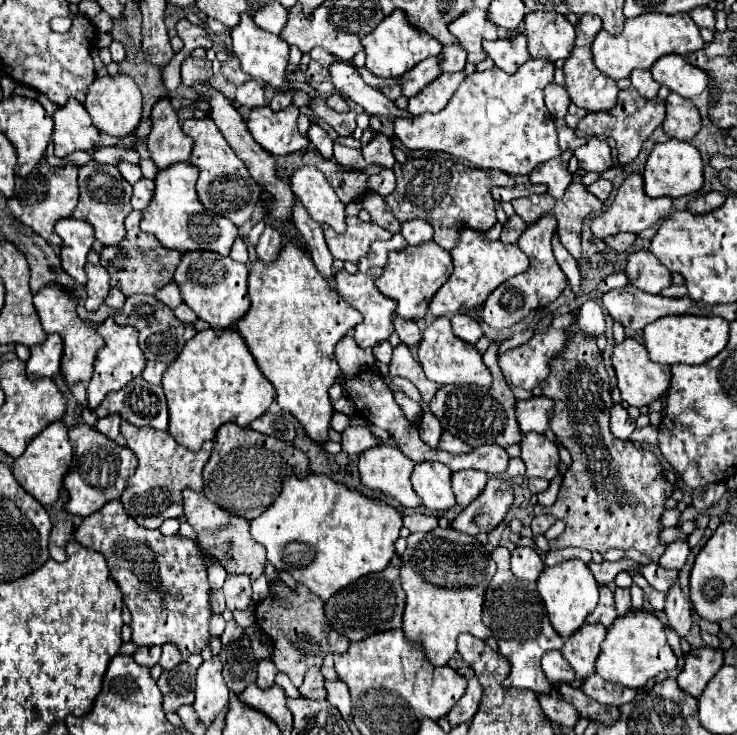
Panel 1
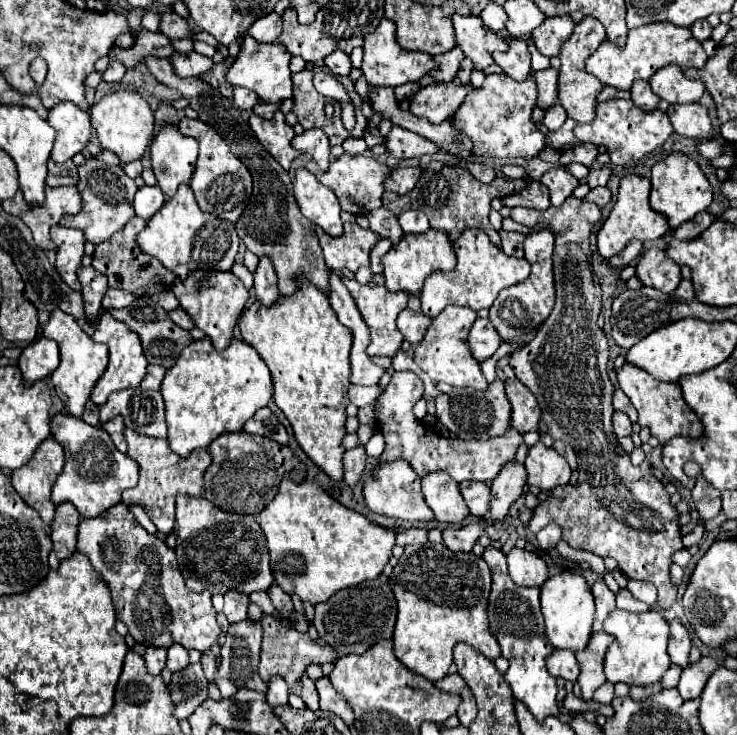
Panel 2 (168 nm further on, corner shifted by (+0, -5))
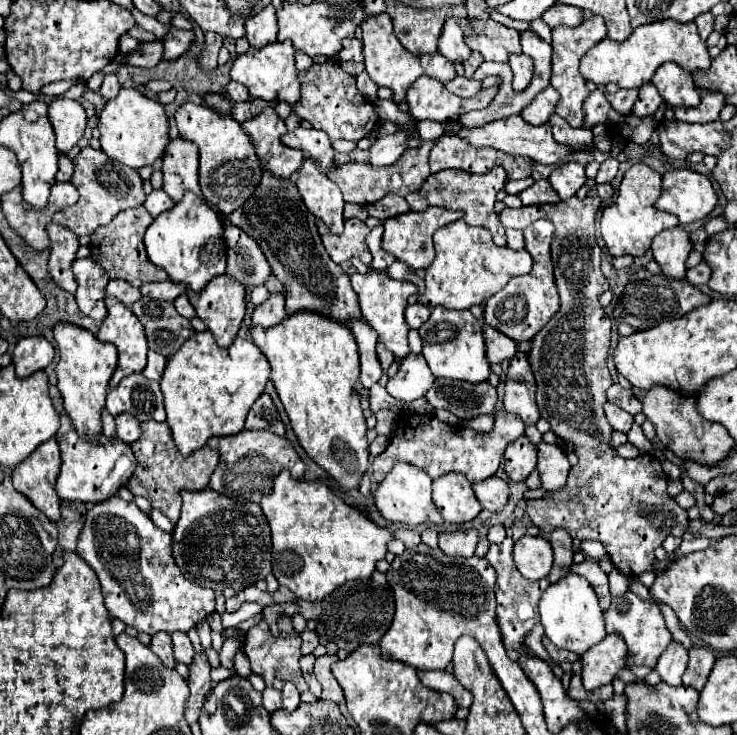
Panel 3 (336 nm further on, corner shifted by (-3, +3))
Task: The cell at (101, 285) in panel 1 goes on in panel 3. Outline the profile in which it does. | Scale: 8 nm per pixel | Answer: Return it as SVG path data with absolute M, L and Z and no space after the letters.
M91 257L75 259L73 273L79 283L79 287L75 291L77 305L81 307L81 311L87 317L91 317L95 321L103 321L103 317L107 315L103 297L105 297L105 285L109 283L109 275Z

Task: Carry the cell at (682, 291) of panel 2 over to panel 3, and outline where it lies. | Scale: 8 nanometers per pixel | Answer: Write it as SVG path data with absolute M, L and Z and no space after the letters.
M701 261L697 267L693 267L693 269L687 271L687 281L691 285L699 285L699 287L705 285L709 281L709 267L705 267L705 263Z

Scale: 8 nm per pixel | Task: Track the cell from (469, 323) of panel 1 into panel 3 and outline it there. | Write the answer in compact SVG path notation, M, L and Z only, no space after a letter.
M483 325L483 337L487 345L487 359L491 365L511 359L517 353L517 343L509 341L509 337L505 337L503 333L489 329L489 325Z

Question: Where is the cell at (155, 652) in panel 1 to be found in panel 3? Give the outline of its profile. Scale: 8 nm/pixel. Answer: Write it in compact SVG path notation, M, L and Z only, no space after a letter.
M167 633L153 635L153 641L149 647L163 661L165 667L171 667L171 669L175 667L175 659L173 659L173 651L171 651L171 635L167 635Z

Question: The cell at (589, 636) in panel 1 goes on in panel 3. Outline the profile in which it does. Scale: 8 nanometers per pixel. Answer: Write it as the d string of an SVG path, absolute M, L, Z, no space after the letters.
M607 635L601 643L581 655L583 665L583 685L587 691L593 691L601 685L613 681L615 673L625 667L625 641L617 635Z

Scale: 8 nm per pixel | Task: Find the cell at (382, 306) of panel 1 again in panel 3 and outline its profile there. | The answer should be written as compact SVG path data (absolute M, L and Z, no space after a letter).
M351 267L347 271L355 293L359 295L359 305L361 305L361 313L367 319L367 323L379 333L379 343L383 343L397 359L403 359L405 355L409 355L409 345L407 345L407 333L409 333L409 325L403 317L403 311L407 307L407 299L409 295L417 293L417 285L411 281L399 281L399 279L391 279L385 273L379 271L369 271L365 275L361 275L355 267Z

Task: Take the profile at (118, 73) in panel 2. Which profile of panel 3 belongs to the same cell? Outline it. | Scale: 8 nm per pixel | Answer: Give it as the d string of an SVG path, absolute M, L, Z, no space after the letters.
M107 73L107 75L105 75L105 81L103 81L103 85L101 85L99 95L101 95L105 101L109 101L109 99L113 99L113 97L117 95L117 91L119 91L117 75L115 75L115 73Z

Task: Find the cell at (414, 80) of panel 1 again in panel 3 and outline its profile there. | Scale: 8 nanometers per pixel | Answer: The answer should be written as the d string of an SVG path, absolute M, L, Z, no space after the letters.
M455 17L445 21L437 51L441 55L445 55L451 63L463 63L471 55L471 49L465 43L465 35L461 29L461 23L465 23L465 21L467 19L455 19Z

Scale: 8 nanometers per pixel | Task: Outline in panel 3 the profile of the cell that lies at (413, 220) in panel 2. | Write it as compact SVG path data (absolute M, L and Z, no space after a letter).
M409 193L405 199L407 199L407 203L409 203L409 207L413 211L425 211L429 207L429 203L425 201L425 197L421 197L419 193Z

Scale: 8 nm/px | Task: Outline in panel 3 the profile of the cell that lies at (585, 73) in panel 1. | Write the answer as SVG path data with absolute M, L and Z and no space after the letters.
M593 15L585 19L577 27L557 27L553 29L553 75L551 75L551 87L559 91L561 101L557 105L557 113L573 127L583 125L583 101L589 95L587 89L587 79L579 73L579 61L581 57L595 47L601 39L607 37L605 21L601 15Z

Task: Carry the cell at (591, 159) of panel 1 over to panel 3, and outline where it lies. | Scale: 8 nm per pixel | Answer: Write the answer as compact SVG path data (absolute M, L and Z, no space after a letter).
M557 113L551 115L549 125L553 129L553 137L561 145L569 145L571 149L581 149L581 145L591 145L593 143L593 131L585 127L571 127L563 117Z

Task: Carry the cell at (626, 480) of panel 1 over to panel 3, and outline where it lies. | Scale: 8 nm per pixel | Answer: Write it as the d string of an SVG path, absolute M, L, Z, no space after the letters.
M577 195L569 197L567 201L551 203L551 205L533 205L521 209L505 207L499 215L501 223L511 229L525 229L537 219L549 219L555 225L555 235L551 243L551 257L555 265L555 283L559 289L561 309L551 317L551 321L533 337L529 343L529 365L533 369L537 381L537 405L541 417L549 421L551 431L561 437L563 441L575 443L575 453L579 463L571 467L567 485L559 491L547 493L545 499L527 501L527 515L535 527L549 533L555 527L563 527L571 537L585 541L597 539L605 545L613 565L625 575L641 575L645 571L655 571L655 549L661 547L665 537L675 535L681 537L687 531L687 511L677 505L677 501L667 493L667 475L661 469L661 463L655 455L640 454L633 459L619 457L615 447L609 443L613 427L609 425L603 405L607 403L607 389L611 387L613 379L607 369L607 351L609 351L609 337L611 337L611 321L605 315L603 307L599 305L599 295L609 289L607 279L601 273L601 247L597 245L595 237L595 215L601 207L599 197L585 197L579 199Z

